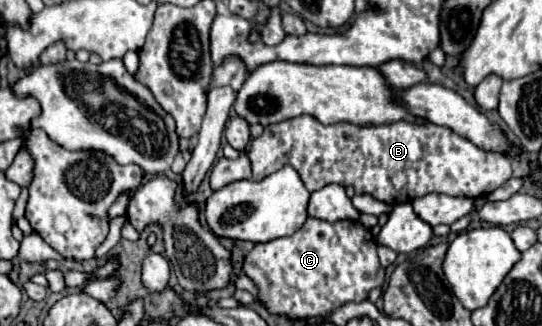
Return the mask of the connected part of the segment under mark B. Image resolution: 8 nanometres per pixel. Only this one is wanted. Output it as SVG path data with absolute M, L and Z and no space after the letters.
M297 116L291 120L283 120L279 124L267 126L265 132L251 142L251 150L247 152L247 156L251 160L253 180L263 180L265 176L273 174L281 166L291 164L299 172L309 192L315 192L335 182L343 186L353 186L357 194L371 194L373 198L391 206L401 202L411 202L413 198L425 196L429 192L441 192L447 196L481 198L511 178L511 160L505 154L483 150L449 128L435 126L435 124L415 124L407 120L381 124L381 126L357 126L351 122L337 122L337 124L325 126L313 116Z

